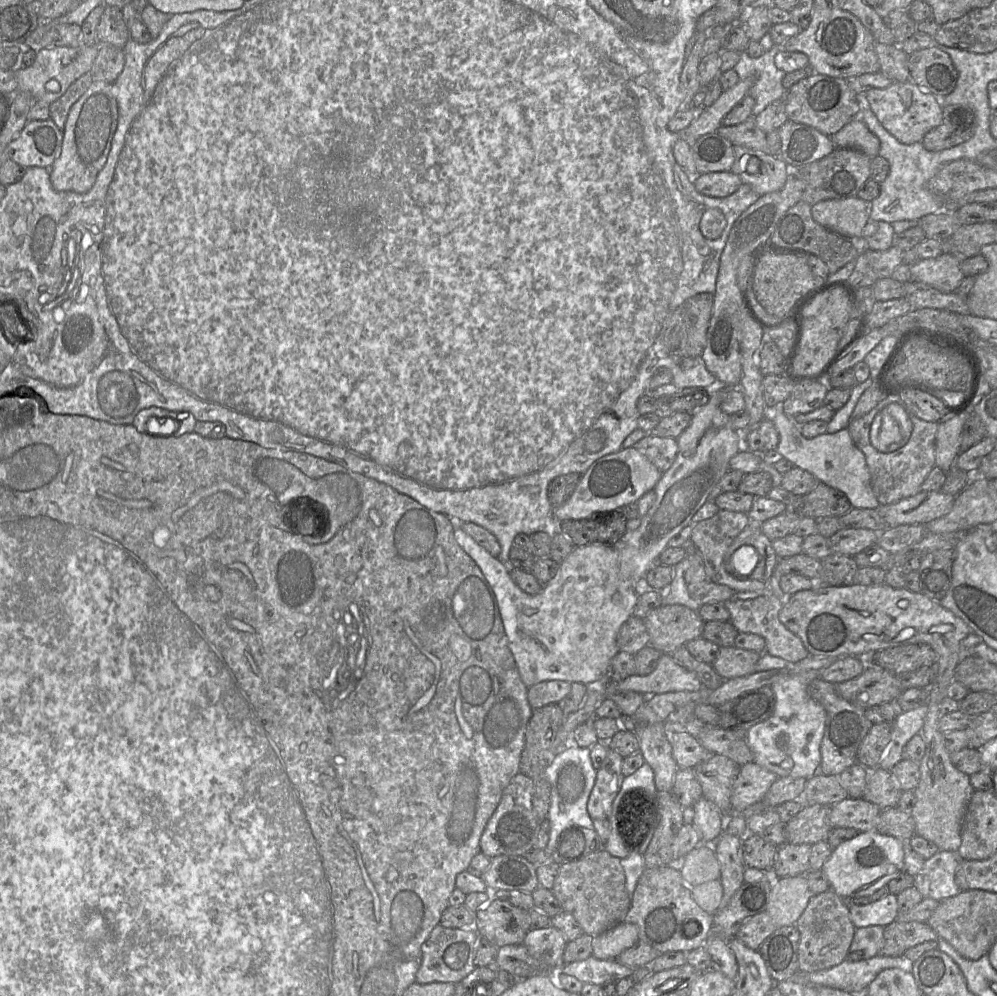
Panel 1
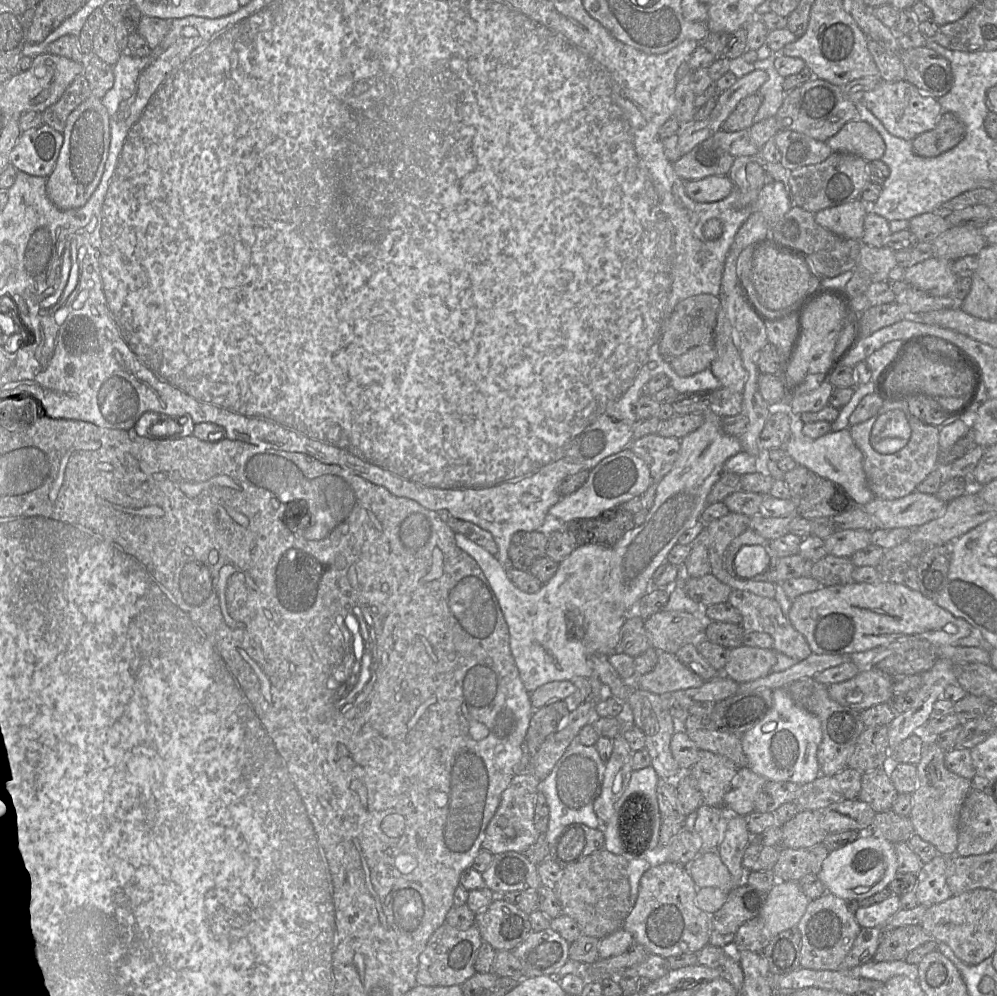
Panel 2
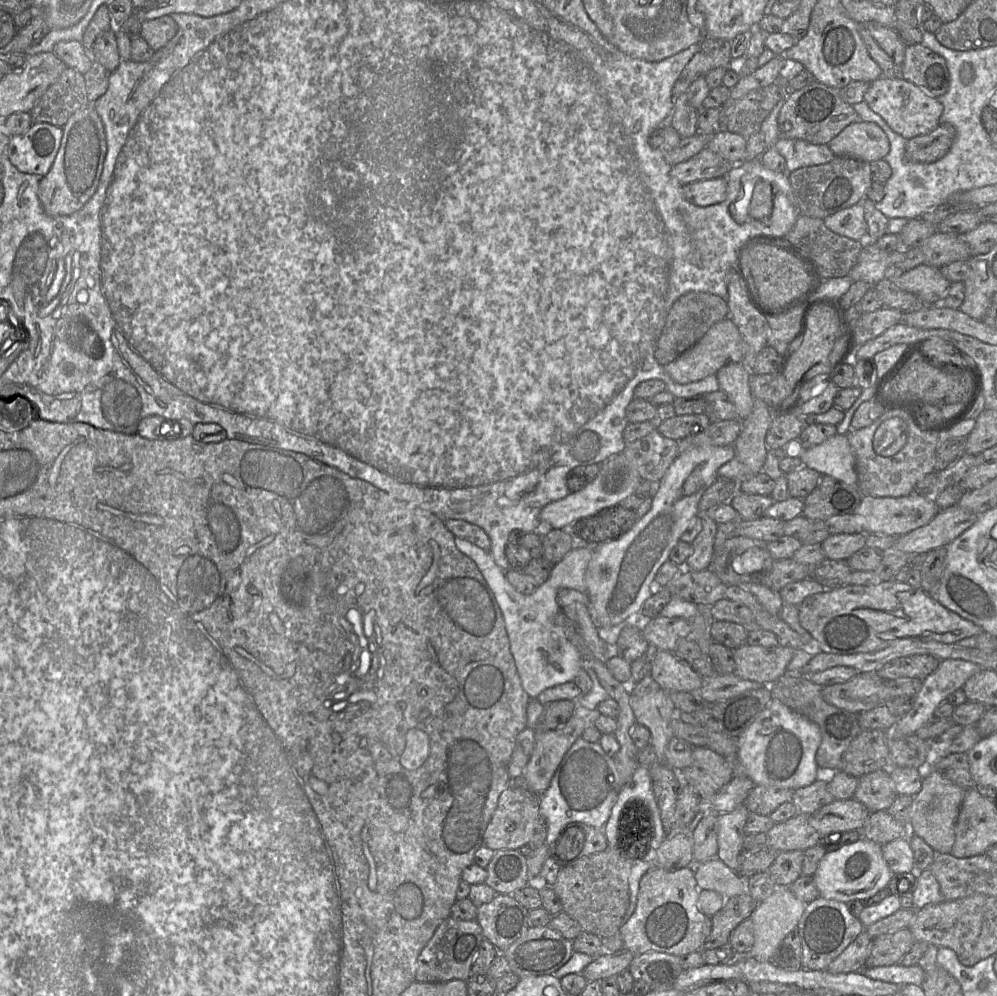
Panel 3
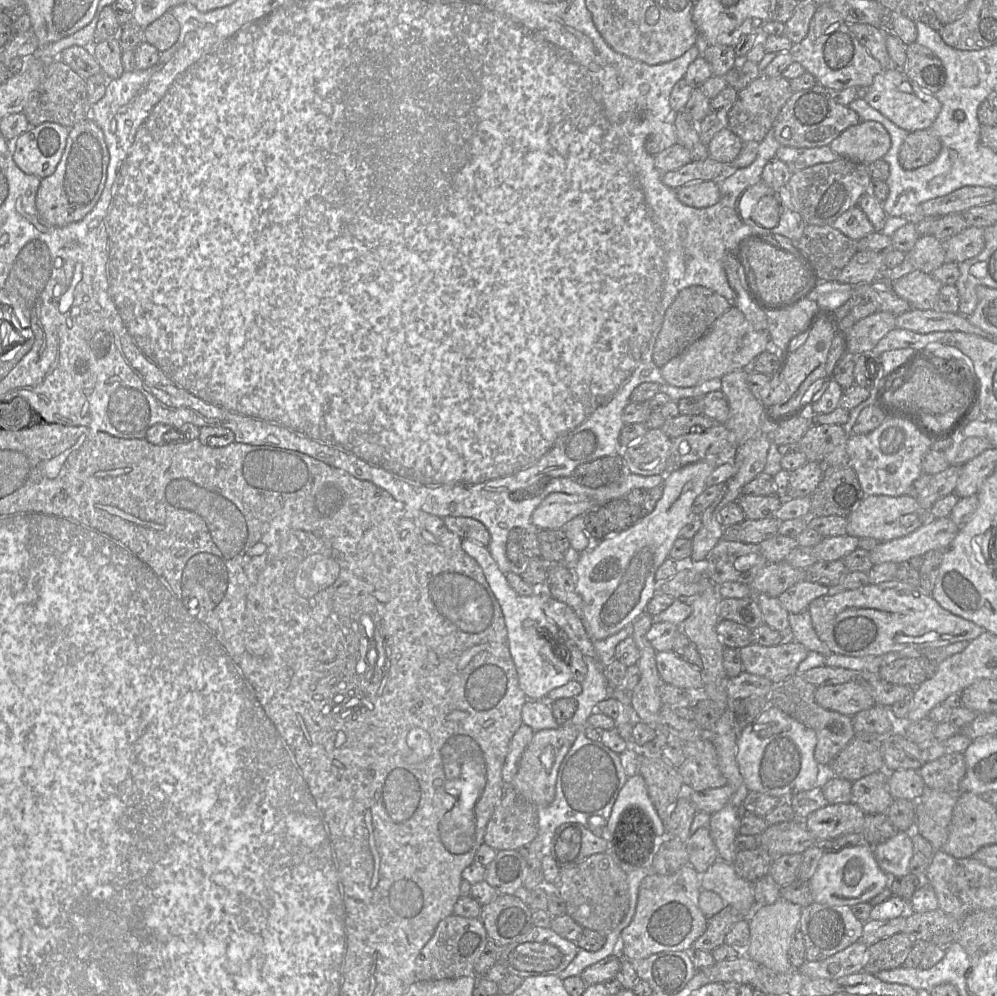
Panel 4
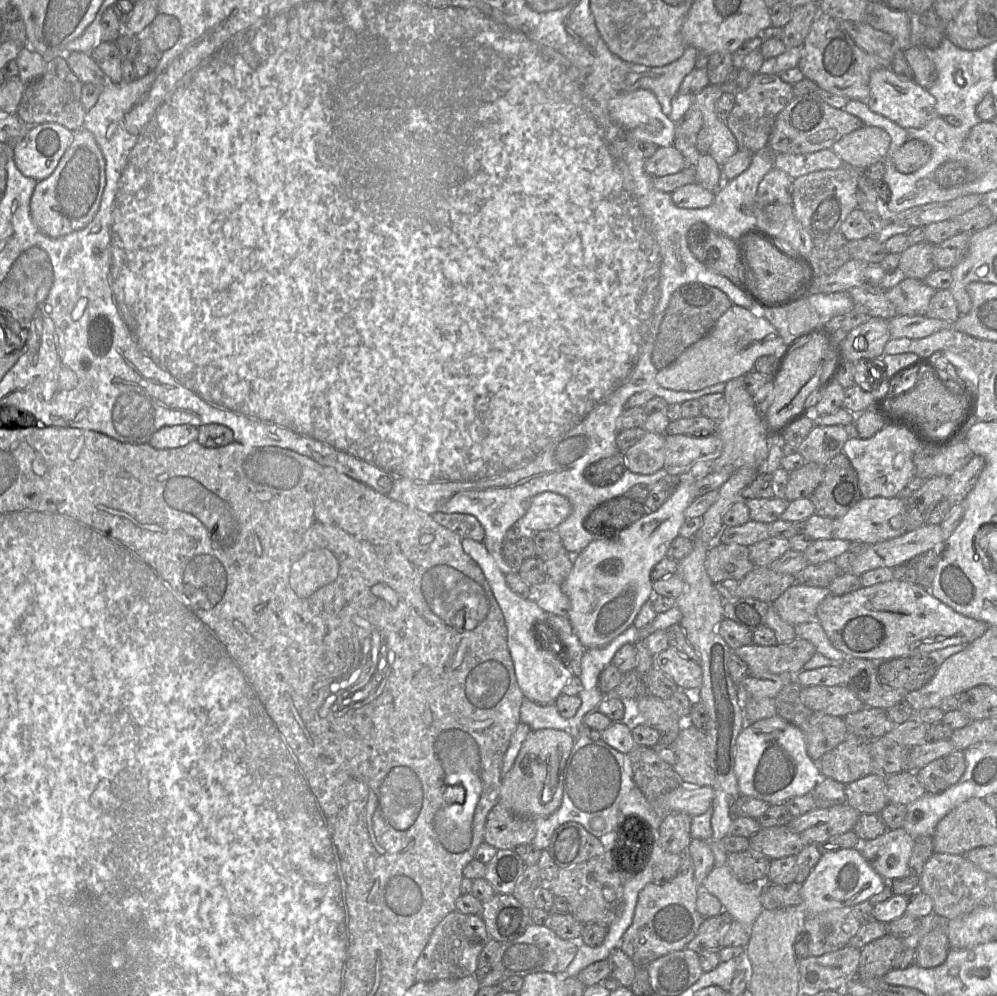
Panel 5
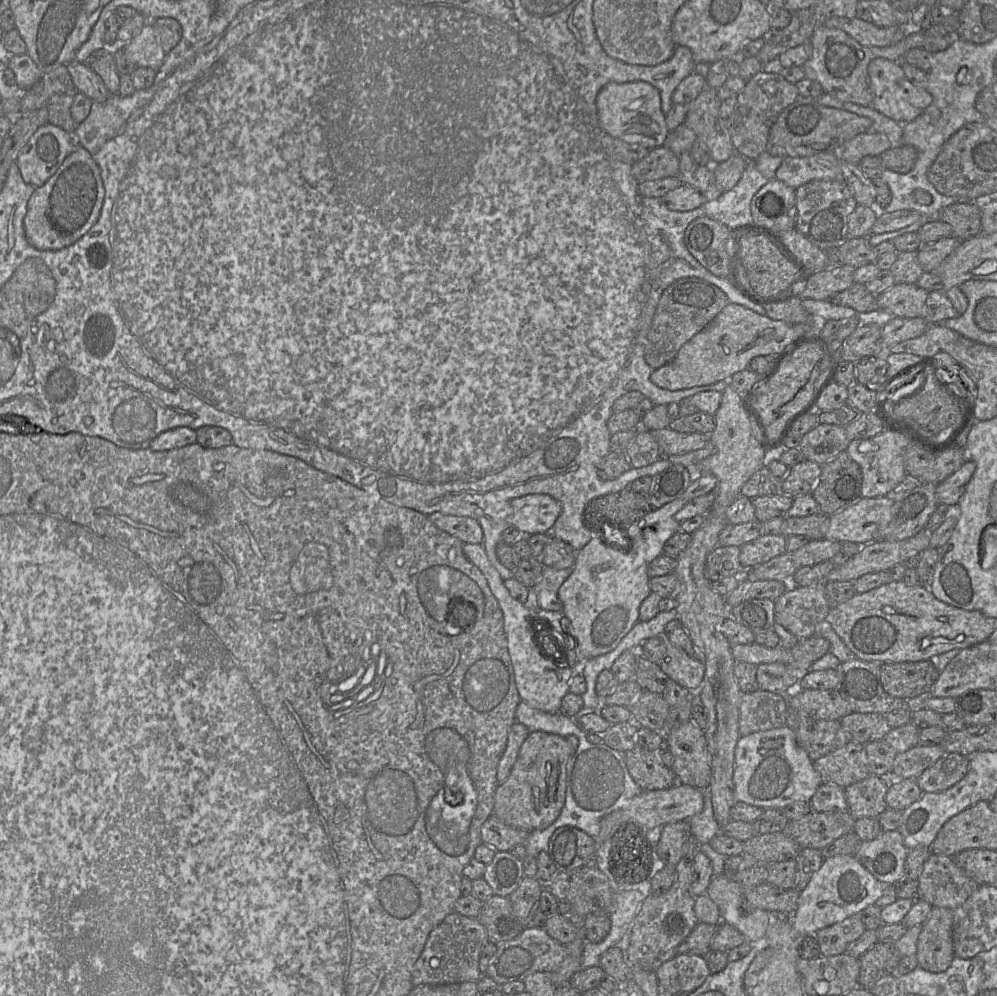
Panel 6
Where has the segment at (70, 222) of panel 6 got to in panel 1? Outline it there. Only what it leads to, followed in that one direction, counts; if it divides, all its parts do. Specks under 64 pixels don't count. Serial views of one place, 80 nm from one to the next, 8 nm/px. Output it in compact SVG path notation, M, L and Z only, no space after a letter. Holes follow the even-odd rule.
M93 81L71 106L63 130L62 148L50 167L50 182L56 191L88 192L107 161L118 122L118 104L112 84Z

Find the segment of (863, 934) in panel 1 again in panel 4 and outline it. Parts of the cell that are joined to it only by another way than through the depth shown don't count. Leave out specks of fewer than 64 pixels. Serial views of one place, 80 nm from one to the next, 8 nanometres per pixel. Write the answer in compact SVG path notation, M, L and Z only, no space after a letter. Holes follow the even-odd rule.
M857 941L844 950L820 961L804 961L797 969L811 978L838 979L864 970L868 947Z

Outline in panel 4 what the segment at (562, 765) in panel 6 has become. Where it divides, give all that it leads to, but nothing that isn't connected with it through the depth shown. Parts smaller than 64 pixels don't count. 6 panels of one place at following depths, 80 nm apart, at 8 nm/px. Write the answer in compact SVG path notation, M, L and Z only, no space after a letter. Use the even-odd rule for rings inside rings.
M567 723L559 725L555 729L542 729L534 732L531 741L522 754L518 771L509 785L535 807L549 805L555 797L560 765L580 731L580 728L572 723Z

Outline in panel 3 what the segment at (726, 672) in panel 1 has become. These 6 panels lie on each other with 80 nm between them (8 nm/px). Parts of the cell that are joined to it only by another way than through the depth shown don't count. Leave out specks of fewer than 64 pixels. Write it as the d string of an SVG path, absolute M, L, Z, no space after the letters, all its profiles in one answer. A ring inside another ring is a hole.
M745 643L734 649L733 674L762 686L770 686L785 674L794 651L781 645L764 647Z

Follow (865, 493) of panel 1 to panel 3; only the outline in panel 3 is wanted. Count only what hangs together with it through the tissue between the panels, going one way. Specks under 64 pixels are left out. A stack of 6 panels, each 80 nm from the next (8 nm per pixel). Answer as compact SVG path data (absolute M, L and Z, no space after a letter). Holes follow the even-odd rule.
M835 434L809 448L796 448L802 465L821 475L834 477L850 485L858 485L855 455L845 434Z

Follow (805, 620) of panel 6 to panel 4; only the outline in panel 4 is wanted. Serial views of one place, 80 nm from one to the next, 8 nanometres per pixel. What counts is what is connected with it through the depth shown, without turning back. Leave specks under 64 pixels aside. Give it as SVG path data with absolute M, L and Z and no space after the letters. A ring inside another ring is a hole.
M805 578L788 588L777 598L789 613L798 614L807 610L813 600L829 594L832 590L834 589Z

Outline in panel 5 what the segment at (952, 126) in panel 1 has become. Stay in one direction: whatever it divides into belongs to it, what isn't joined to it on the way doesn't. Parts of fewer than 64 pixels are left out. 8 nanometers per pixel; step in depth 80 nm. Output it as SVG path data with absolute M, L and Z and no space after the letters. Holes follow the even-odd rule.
M908 139L892 155L895 168L903 173L913 173L923 167L931 158L931 146L919 139Z

